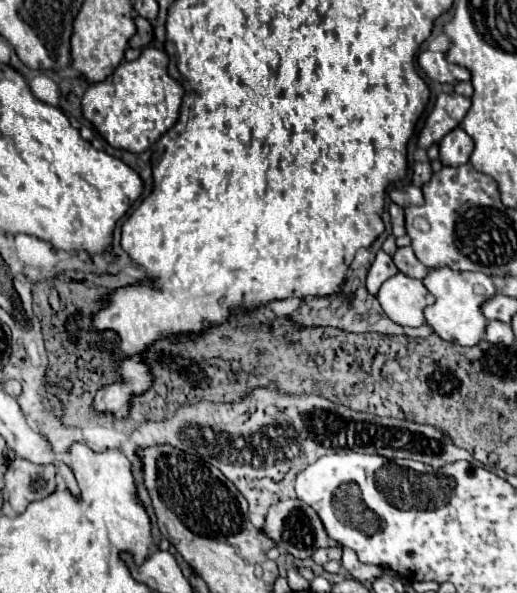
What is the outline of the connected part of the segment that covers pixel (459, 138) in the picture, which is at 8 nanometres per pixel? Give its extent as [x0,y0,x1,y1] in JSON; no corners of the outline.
[440,127,472,165]

